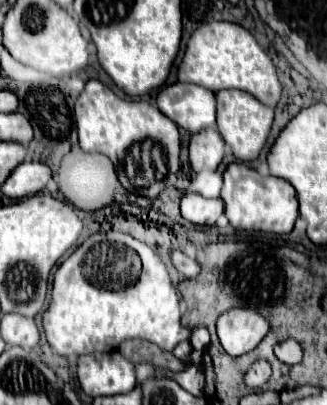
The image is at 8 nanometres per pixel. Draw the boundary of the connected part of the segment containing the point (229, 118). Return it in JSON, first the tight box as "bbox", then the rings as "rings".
{"bbox":[215,89,273,161],"rings":[[[237,89],[217,91],[215,99],[217,99],[217,127],[219,127],[219,133],[225,139],[225,143],[229,145],[235,159],[237,161],[257,159],[257,155],[261,153],[261,149],[267,141],[267,135],[271,131],[273,109],[265,107],[263,103],[253,99],[253,95],[249,95],[245,91],[237,91]]]}

